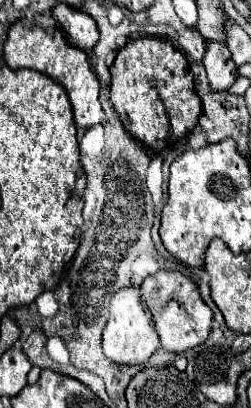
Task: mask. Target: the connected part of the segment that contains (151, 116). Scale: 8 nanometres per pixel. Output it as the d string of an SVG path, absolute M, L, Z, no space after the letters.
M132 39L126 43L124 49L118 51L112 67L112 85L110 85L110 103L114 105L116 113L120 115L120 121L124 123L124 129L142 145L146 145L152 153L160 153L170 143L180 141L184 135L188 135L196 125L198 117L202 113L200 99L194 91L194 77L190 73L188 59L174 49L164 39Z

